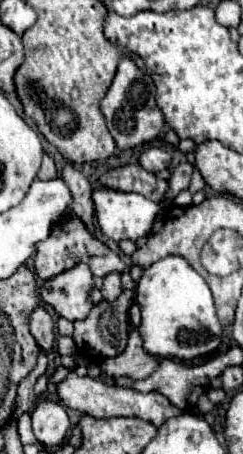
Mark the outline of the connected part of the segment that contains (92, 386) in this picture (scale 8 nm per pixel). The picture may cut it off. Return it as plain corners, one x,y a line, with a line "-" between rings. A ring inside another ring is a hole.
68,372
68,376
56,386
58,398
72,410
84,412
88,416
94,418
112,418
112,416
134,416
134,418
142,418
146,422
152,422
154,426
160,426
164,420
180,414
182,410
178,410
174,404
170,404
162,394
158,392
138,392
138,390
130,390
130,388
118,388
118,386
110,386
102,380
92,380
88,376
80,378
76,372

